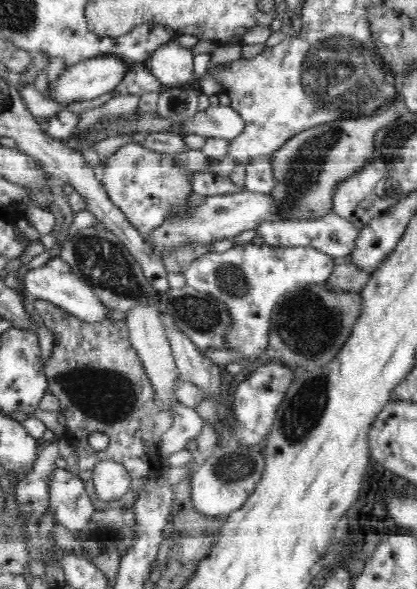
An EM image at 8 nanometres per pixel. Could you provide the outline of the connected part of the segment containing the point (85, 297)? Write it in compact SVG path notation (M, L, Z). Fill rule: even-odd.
M61 256L51 257L43 266L28 270L24 283L26 293L31 298L54 303L83 321L95 323L109 319L107 306L93 293L93 288L75 276L71 266Z

